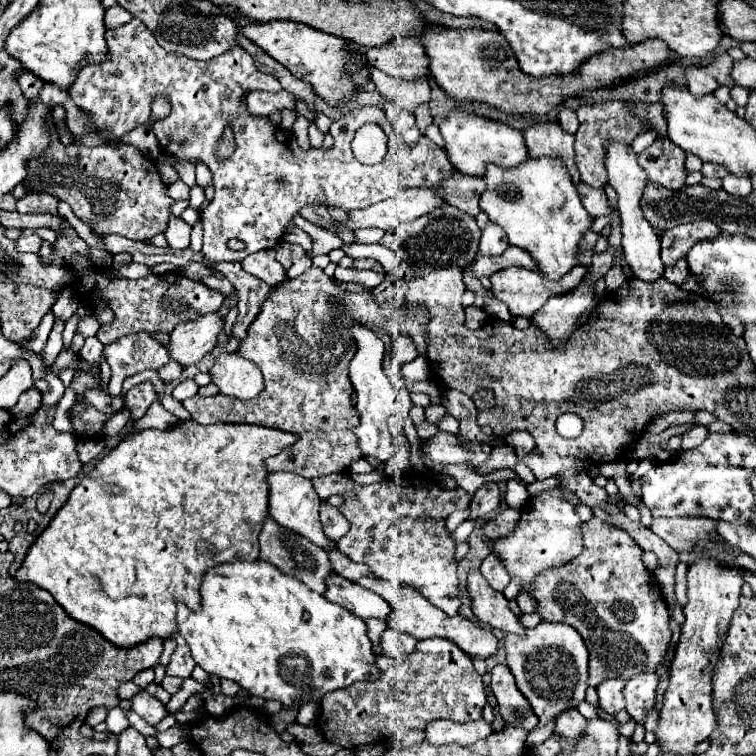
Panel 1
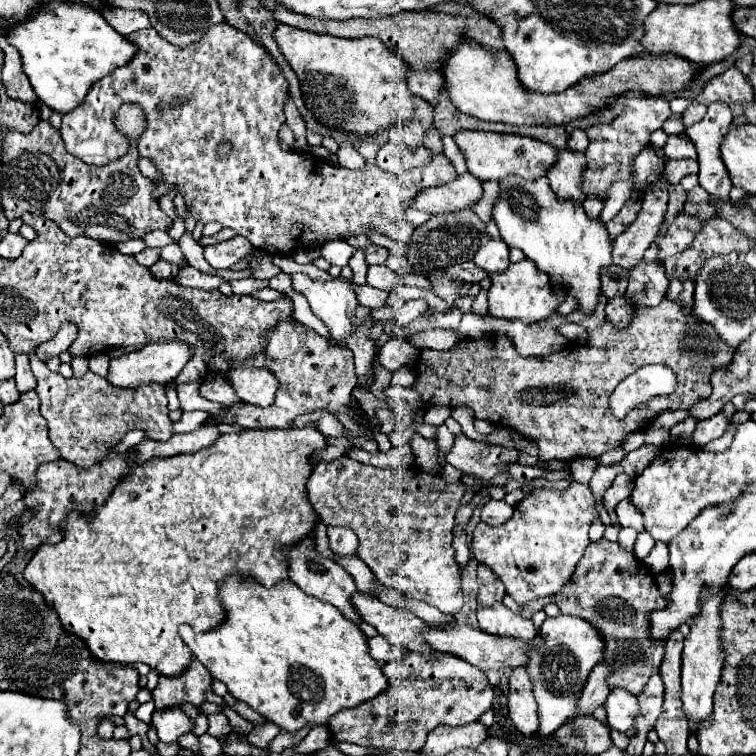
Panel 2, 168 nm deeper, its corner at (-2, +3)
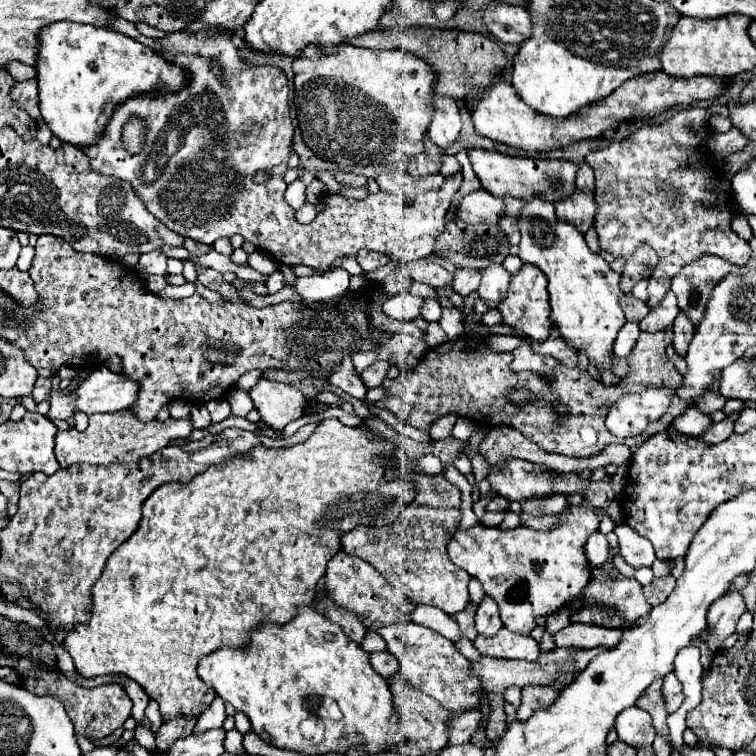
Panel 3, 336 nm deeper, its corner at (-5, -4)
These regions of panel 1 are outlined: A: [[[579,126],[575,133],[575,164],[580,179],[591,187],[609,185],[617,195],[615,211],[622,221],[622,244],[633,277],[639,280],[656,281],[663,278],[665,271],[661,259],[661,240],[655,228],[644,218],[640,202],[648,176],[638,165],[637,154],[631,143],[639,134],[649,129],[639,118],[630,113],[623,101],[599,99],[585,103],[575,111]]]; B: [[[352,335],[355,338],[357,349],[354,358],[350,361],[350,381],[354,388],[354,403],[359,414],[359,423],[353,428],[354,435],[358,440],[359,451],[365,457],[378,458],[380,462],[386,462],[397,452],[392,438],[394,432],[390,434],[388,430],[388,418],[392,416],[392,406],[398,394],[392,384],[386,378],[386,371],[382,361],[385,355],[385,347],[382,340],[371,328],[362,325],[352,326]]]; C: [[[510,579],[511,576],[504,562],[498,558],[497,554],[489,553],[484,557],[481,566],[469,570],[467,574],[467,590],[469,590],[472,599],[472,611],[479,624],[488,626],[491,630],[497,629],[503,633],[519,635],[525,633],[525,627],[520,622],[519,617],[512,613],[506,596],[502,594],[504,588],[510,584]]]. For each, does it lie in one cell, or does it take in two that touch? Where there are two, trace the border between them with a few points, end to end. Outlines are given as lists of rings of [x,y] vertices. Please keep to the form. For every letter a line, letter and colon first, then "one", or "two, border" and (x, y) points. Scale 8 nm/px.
A: two, border (630, 144), (615, 138), (610, 138), (604, 144), (602, 163), (605, 167), (607, 184)
B: one
C: two, border (479, 566), (481, 574), (487, 582), (501, 592)

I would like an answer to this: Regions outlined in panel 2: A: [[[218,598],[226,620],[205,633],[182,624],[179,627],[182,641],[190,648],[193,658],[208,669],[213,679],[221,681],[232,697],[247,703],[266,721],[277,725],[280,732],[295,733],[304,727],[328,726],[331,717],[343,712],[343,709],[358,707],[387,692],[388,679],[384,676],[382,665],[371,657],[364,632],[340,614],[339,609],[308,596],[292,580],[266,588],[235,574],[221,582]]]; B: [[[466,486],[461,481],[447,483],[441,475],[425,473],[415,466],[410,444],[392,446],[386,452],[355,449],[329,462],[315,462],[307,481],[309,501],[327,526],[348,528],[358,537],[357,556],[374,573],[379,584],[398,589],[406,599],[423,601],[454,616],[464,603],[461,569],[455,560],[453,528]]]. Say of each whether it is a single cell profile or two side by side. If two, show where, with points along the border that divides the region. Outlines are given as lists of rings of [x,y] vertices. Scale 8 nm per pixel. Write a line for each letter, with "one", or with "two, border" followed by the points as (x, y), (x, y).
A: one
B: two, border (346, 456), (380, 467), (414, 466)

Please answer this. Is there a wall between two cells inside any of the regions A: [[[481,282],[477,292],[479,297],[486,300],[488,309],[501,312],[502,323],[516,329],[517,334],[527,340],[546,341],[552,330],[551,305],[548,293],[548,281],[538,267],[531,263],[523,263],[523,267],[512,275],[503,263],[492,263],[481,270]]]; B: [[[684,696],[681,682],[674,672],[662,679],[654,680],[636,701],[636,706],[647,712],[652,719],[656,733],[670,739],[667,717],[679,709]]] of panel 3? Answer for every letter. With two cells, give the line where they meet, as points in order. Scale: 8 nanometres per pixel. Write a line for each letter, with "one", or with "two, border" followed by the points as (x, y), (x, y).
A: two, border (512, 275), (508, 283), (506, 295), (495, 306), (496, 308)
B: two, border (662, 679), (661, 697), (665, 711), (668, 714)

